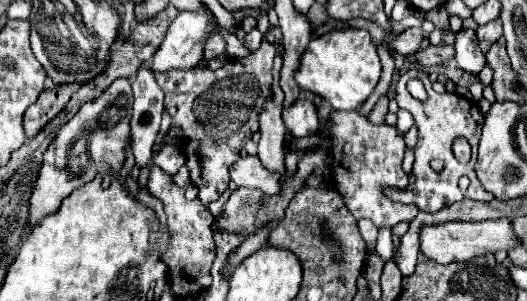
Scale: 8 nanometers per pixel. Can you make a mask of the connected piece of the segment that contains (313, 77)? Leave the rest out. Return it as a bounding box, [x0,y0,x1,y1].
[295,28,381,110]

